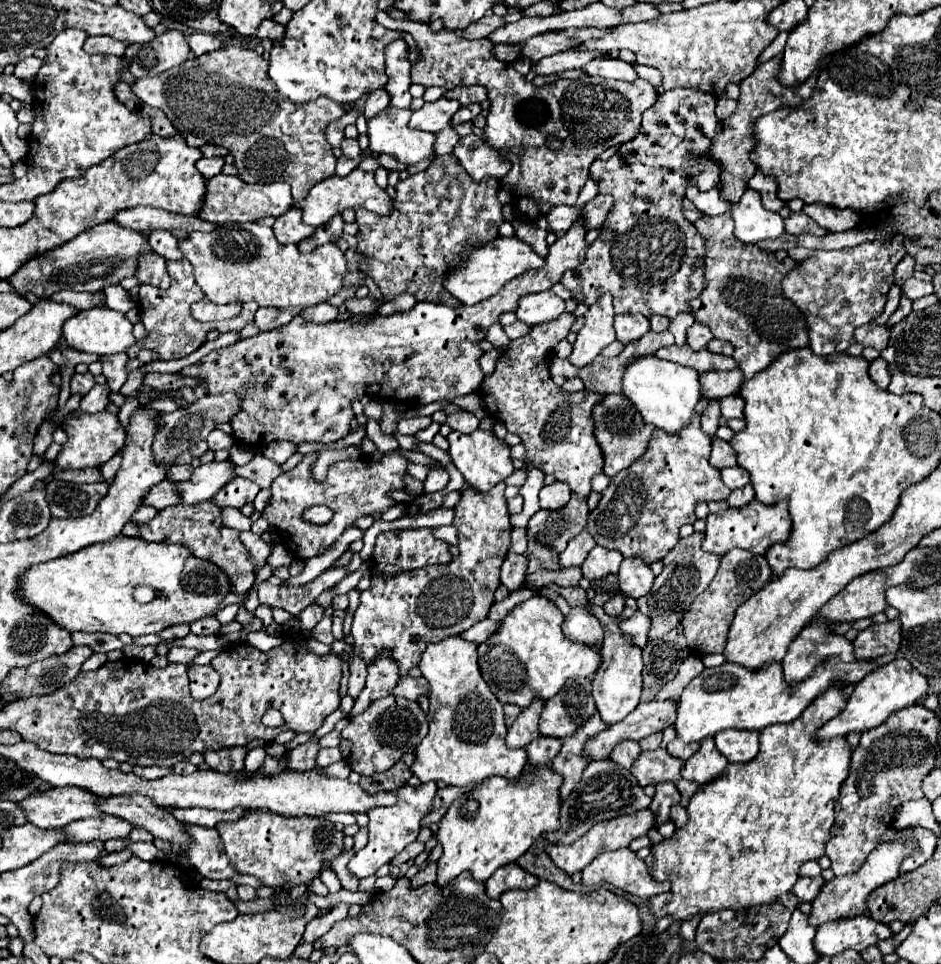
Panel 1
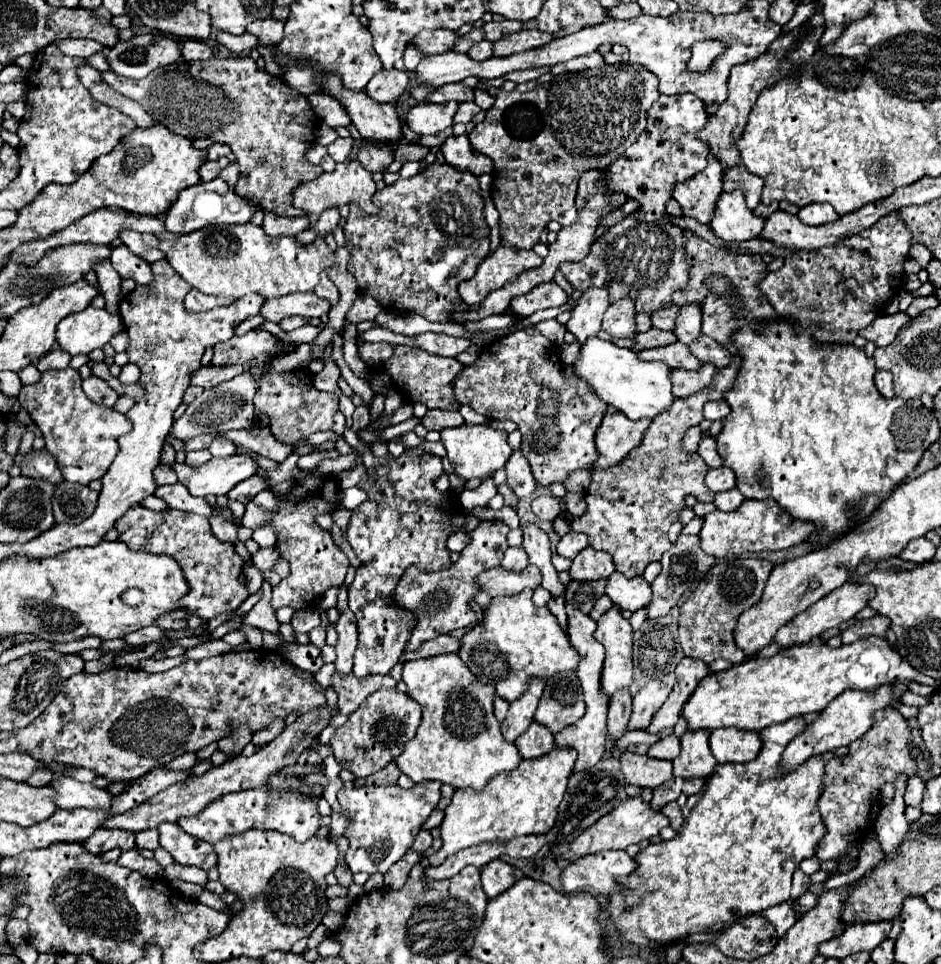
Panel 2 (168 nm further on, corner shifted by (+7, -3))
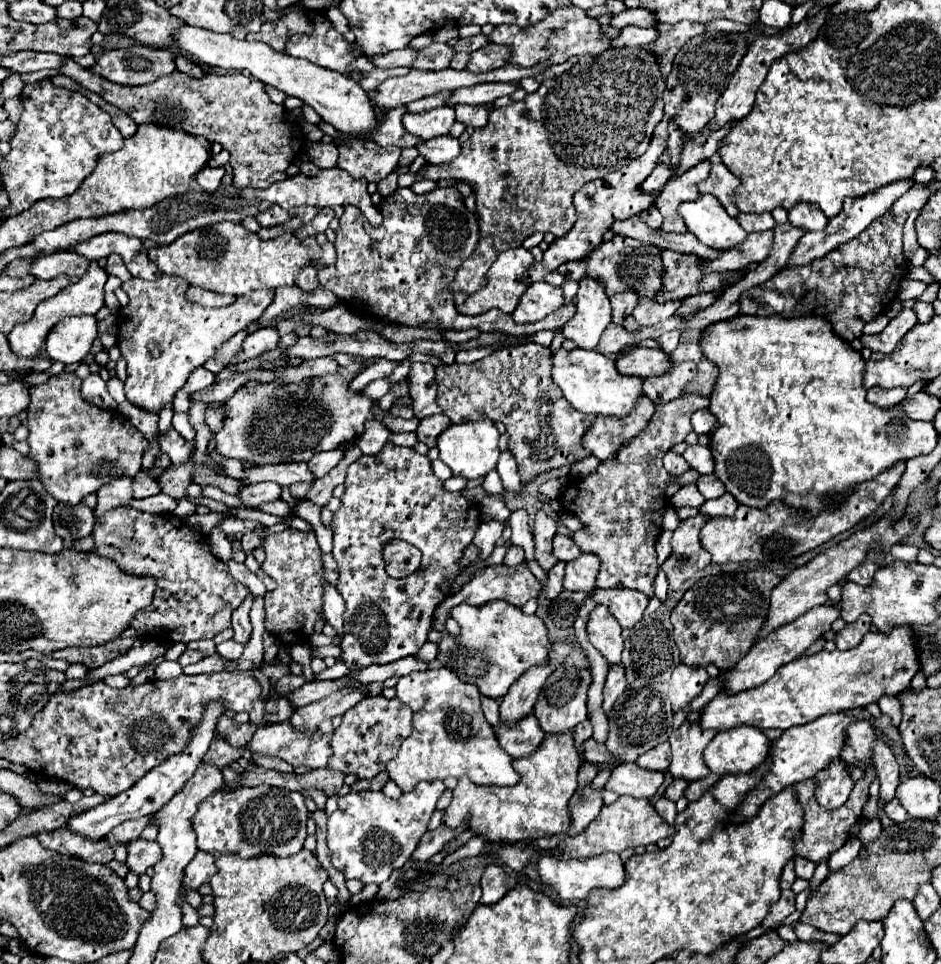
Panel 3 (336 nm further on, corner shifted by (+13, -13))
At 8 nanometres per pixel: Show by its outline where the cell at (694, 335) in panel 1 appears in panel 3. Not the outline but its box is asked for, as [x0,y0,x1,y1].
[677,292,719,316]

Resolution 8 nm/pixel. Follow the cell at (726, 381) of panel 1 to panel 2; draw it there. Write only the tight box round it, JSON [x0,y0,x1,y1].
[671,364,715,398]

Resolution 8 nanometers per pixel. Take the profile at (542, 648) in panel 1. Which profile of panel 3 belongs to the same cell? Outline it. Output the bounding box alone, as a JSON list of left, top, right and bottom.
[437,602,549,698]

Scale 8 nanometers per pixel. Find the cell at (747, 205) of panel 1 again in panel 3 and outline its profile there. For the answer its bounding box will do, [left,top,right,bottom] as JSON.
[679,194,747,250]

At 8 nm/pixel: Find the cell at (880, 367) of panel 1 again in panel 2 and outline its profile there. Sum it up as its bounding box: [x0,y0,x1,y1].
[875,370,895,398]

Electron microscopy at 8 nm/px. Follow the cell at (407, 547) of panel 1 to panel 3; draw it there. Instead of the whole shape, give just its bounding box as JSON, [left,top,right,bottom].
[331,444,481,670]

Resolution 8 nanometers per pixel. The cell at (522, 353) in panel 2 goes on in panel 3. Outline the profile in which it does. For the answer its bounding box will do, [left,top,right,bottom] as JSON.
[435,342,595,482]

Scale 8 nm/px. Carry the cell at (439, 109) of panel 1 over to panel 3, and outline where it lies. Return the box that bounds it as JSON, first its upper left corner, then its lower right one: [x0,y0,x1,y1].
[403,106,455,140]

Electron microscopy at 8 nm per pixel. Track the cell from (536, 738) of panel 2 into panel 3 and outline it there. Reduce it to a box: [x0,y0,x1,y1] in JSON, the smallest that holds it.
[493,714,545,758]

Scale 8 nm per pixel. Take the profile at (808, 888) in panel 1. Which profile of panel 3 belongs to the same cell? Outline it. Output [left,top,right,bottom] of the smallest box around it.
[781,862,795,890]

